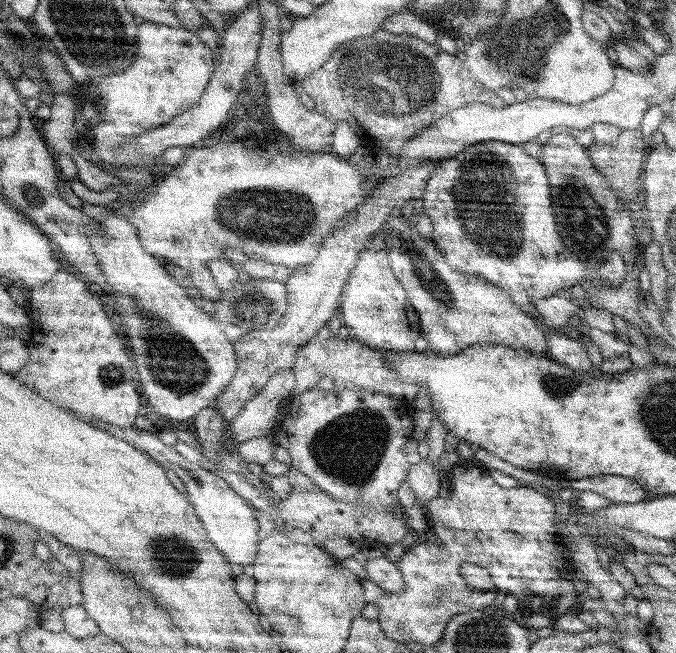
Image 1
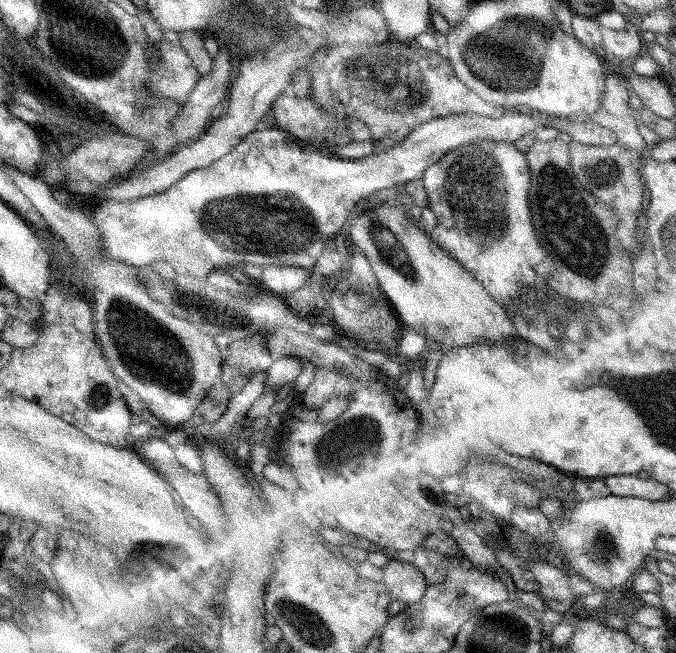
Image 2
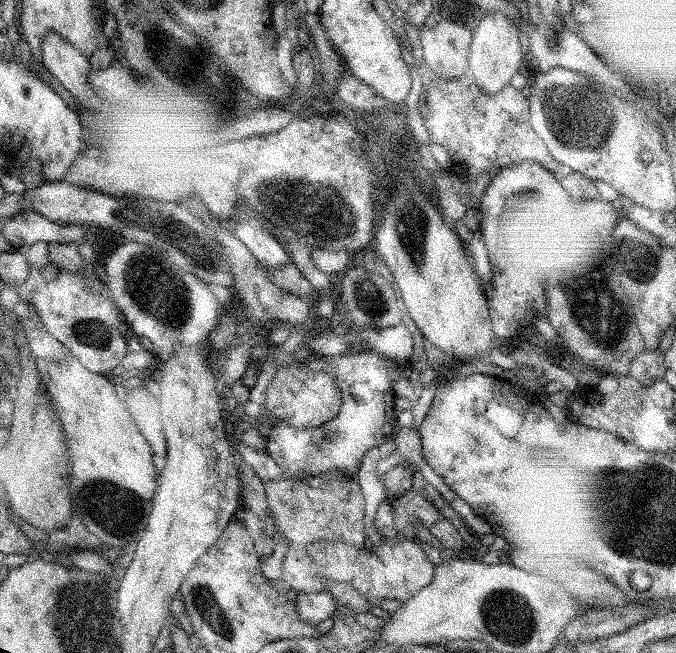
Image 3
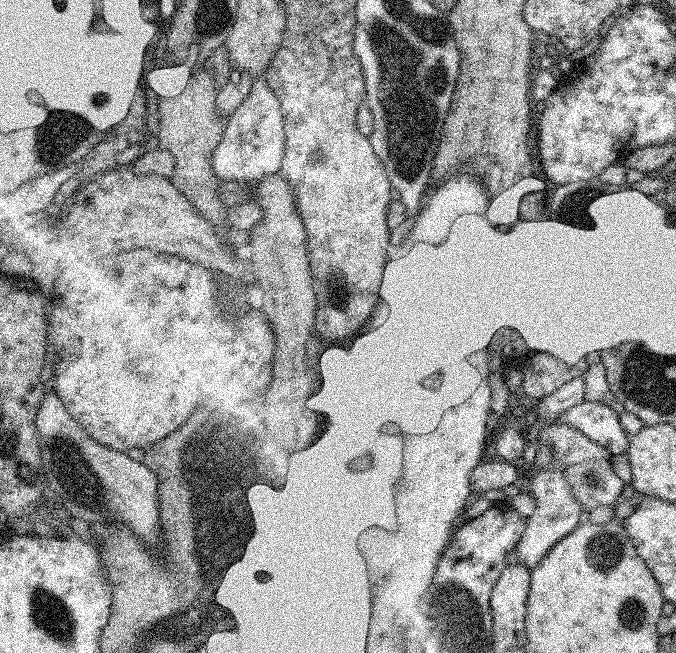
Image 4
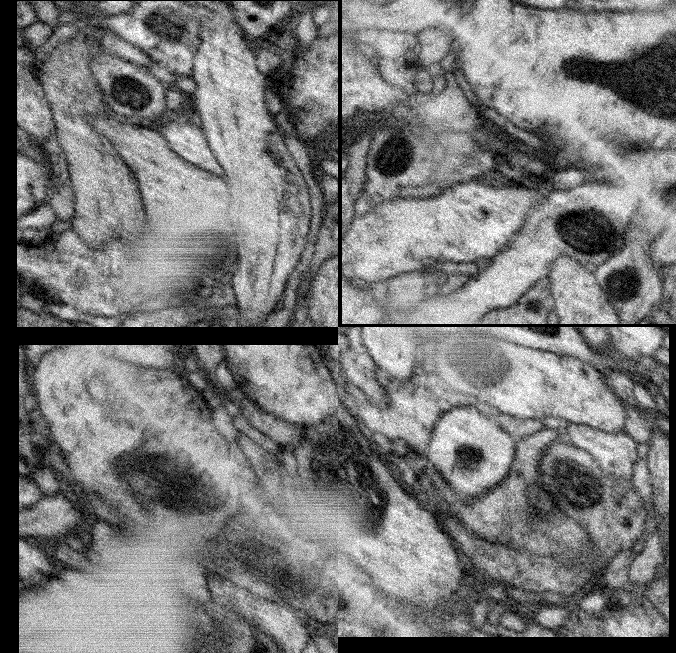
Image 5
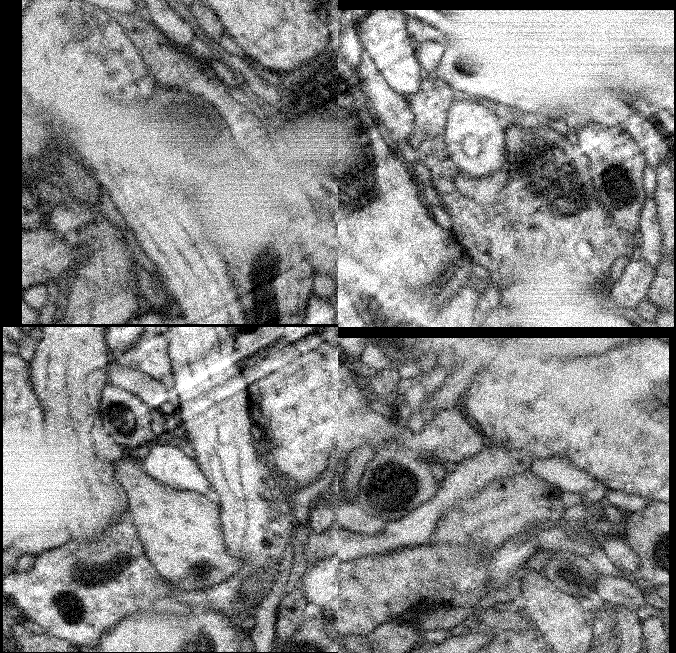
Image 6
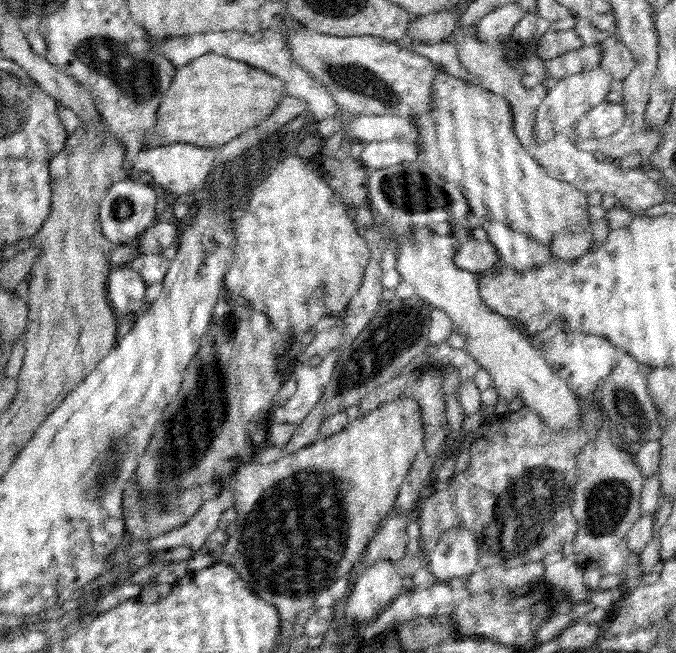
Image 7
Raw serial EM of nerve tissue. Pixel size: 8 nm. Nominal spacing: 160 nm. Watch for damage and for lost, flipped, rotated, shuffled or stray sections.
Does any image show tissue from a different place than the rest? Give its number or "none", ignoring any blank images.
4

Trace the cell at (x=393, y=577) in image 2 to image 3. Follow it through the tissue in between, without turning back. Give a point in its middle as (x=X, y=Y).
(x=315, y=608)

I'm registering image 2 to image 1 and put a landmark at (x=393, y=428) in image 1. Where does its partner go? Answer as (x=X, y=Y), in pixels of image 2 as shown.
(x=385, y=435)

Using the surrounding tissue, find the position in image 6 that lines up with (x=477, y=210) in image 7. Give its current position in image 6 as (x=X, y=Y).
(x=464, y=476)

